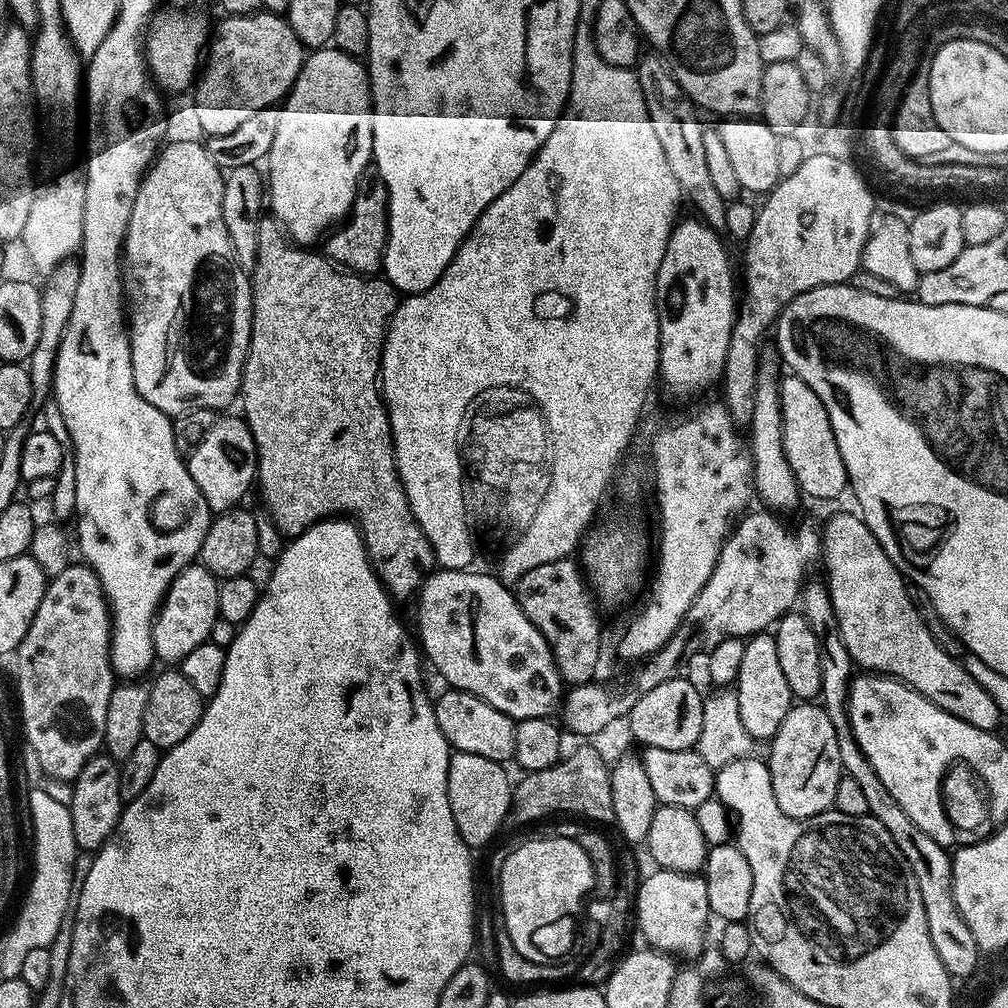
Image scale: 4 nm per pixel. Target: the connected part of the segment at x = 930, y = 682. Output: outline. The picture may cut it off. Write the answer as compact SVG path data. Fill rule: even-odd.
M840 512L829 518L828 525L823 525L822 568L823 564L828 571L828 597L834 606L836 625L840 628L840 637L846 650L852 655L853 665L860 667L861 664L864 667L861 669L869 673L904 681L942 710L962 718L962 722L970 722L970 726L978 726L978 730L990 732L999 729L1002 717L994 698L986 694L986 690L964 669L957 657L946 654L946 650L938 646L925 624L925 617L920 616L919 610L912 605L912 596L908 593L909 585L905 577L901 576L896 563L886 554L886 550L882 550L878 538L874 538L874 534L864 525L859 515L852 513L851 516L848 512Z

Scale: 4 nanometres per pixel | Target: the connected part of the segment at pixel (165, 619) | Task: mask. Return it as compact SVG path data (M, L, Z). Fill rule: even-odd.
M189 566L178 574L176 581L168 587L164 602L156 613L156 622L152 625L156 660L159 663L164 663L164 666L179 665L192 650L209 643L213 635L212 627L220 615L219 589L217 577L203 566Z

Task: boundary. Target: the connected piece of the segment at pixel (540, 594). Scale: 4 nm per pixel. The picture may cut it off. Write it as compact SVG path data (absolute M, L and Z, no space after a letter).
M569 558L534 566L534 570L515 581L514 595L526 618L530 618L546 638L565 685L593 683L597 679L596 667L600 664L600 616L596 613L598 604L593 589L581 565Z

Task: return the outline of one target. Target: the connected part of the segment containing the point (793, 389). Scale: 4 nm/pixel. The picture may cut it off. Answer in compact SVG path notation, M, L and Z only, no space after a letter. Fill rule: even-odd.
M785 375L780 381L780 409L784 423L782 442L786 460L790 462L790 470L794 470L794 478L801 493L805 497L813 496L816 500L832 500L846 492L849 487L848 471L842 462L842 454L838 450L828 416L820 407L818 394L814 394L814 390L810 390L802 378Z

